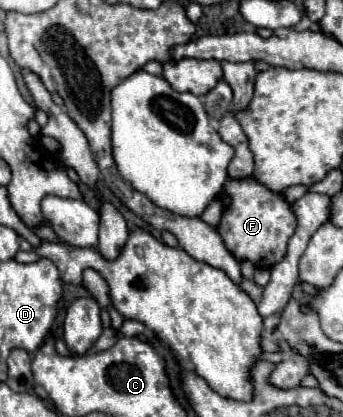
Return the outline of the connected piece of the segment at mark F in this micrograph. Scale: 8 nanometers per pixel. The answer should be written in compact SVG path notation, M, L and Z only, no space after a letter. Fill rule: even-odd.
M254 177L248 179L228 179L224 185L224 193L232 197L232 203L226 207L222 221L218 225L218 233L224 239L226 249L238 259L248 259L256 267L270 269L286 255L288 239L296 229L296 217L292 207L282 199L282 195L272 193L264 185L260 185ZM276 195L276 203L274 203Z

